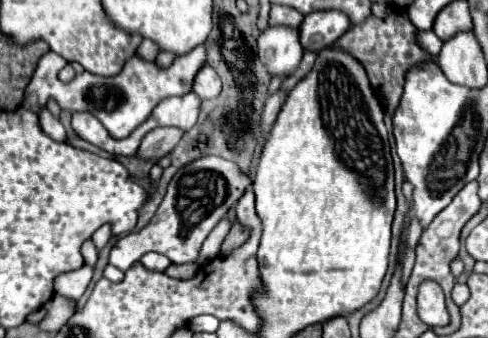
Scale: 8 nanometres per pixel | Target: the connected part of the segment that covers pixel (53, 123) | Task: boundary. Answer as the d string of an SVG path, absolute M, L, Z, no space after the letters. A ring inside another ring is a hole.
M43 107L43 109L39 111L39 121L41 121L43 131L45 131L51 139L55 139L55 141L65 141L65 137L67 137L65 127L61 125L61 121L59 121L57 117L51 115L51 111L49 111L47 107Z

